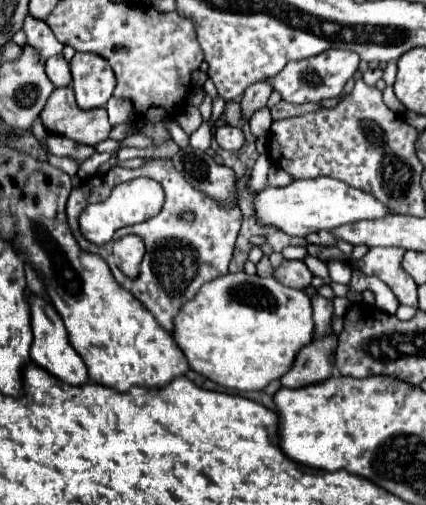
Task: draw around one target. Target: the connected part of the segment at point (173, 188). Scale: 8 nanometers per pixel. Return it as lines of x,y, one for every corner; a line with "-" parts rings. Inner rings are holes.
146,159
146,163
138,169
114,167
104,175
94,175
88,181
82,181
80,187
70,193
70,199
68,199
68,205
66,205
66,217
68,217
70,231
72,231
74,239
78,241
80,249
84,249
88,253
94,253
94,255
100,255
108,263
108,267
110,267
112,275
116,277
116,281
124,289
128,289
156,317
156,321
170,335
174,331
174,319
180,313
180,309
184,307
184,303
188,303
192,297
196,297
198,289
204,283
228,273
228,263
232,259
234,241
236,241
236,235
238,235
240,223
242,223
242,213
240,213
238,207
224,209
220,203
212,201
210,197
204,197
204,193
196,191
192,185
188,185
188,181
184,181
184,177
180,177
180,173
174,169
170,159
166,159
166,161
-
138,175
146,175
146,177
162,183
164,191
166,191
166,201
164,201
162,211
156,217
152,217
152,219
148,219
140,225
126,227
126,231
124,231
126,235
128,233
140,235
146,243
146,255
144,255
144,261
140,265
140,273
138,273
136,279
128,279
114,265
110,245
96,247
96,245
90,245
88,241
84,241
84,237
78,229
78,215
84,211
86,205
102,203
104,199
108,199
110,191
118,183
136,179
-
186,209
196,213
196,219
192,223
184,223
184,221
178,219
178,215

